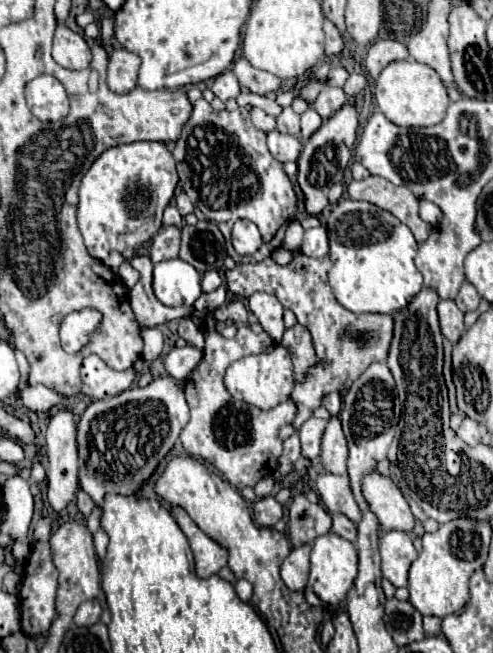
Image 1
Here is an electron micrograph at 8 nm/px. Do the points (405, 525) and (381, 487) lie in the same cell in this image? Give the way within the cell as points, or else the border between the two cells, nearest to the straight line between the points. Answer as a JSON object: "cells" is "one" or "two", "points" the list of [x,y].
{"cells":"one","points":[[392,506]]}

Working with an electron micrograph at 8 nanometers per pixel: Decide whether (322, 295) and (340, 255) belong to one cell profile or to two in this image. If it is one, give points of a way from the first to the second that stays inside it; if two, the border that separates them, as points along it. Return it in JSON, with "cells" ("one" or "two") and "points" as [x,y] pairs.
{"cells":"two","points":[[329,255],[332,261],[332,267],[327,273],[329,285],[332,287],[336,300],[344,308],[356,314],[382,313],[393,315]]}

